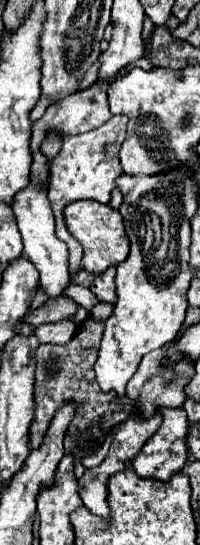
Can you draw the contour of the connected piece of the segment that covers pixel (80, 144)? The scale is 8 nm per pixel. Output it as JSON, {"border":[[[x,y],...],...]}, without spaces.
{"border":[[[113,115],[105,125],[97,127],[97,129],[91,129],[91,131],[79,133],[79,135],[65,135],[61,151],[51,161],[47,199],[49,199],[49,205],[51,205],[55,221],[57,221],[57,237],[61,241],[65,241],[69,247],[71,275],[77,273],[81,267],[81,245],[71,235],[67,235],[67,227],[63,221],[63,209],[65,209],[65,205],[69,205],[77,199],[97,199],[101,203],[109,203],[111,191],[115,189],[115,179],[123,173],[117,153],[125,139],[125,127],[127,127],[127,117]]]}

